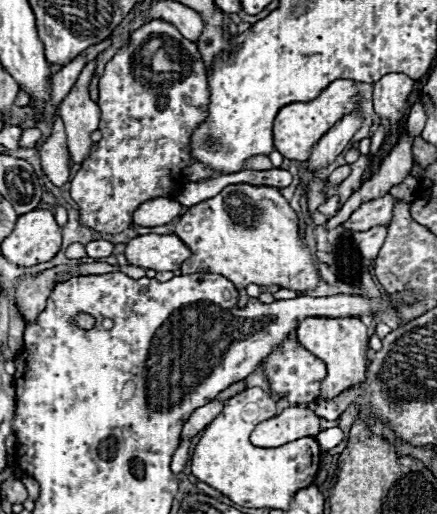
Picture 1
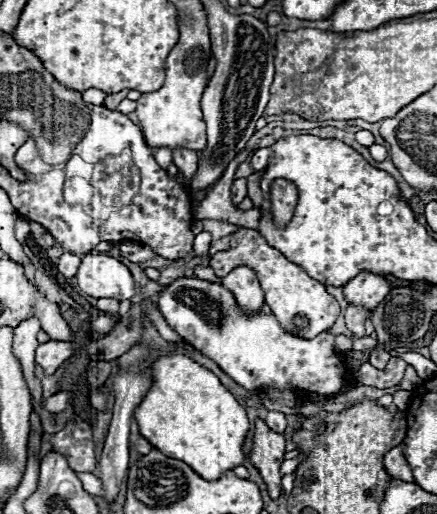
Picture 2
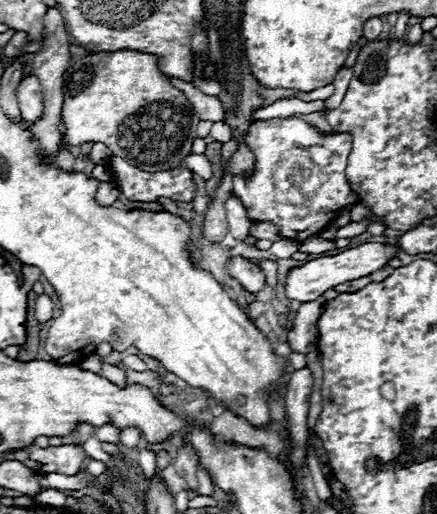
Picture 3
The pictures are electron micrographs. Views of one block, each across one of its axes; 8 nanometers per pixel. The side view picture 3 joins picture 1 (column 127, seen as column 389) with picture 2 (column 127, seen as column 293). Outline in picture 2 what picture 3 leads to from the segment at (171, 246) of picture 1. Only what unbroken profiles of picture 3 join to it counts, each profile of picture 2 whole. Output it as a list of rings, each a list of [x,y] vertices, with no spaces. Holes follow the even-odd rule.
[[[86,254],[76,278],[82,292],[92,298],[112,298],[124,302],[136,296],[136,284],[130,270],[106,254]]]

